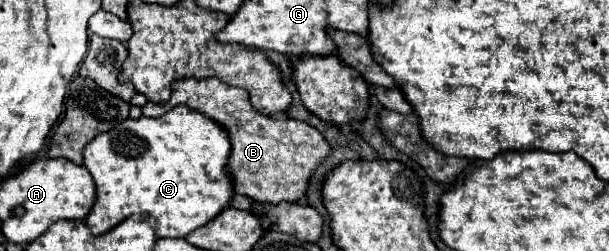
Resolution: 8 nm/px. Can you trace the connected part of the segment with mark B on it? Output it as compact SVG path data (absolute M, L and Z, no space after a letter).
M215 78L177 80L177 82L173 82L173 94L171 94L169 102L165 102L165 104L147 102L141 110L143 110L145 116L157 118L159 114L167 114L171 108L175 108L179 104L185 104L193 110L199 110L199 112L211 116L223 128L227 128L229 138L231 138L231 156L229 156L227 168L231 170L231 176L233 176L233 182L235 182L235 192L245 194L245 196L253 198L255 202L275 202L275 204L279 204L279 202L299 202L299 200L303 200L305 194L307 194L309 180L311 180L313 172L331 154L331 146L327 144L327 140L323 138L323 134L317 128L309 126L307 122L291 120L291 118L289 120L273 120L273 118L257 112L255 108L251 108L251 100L249 100L247 90L223 84L221 80L215 80Z

